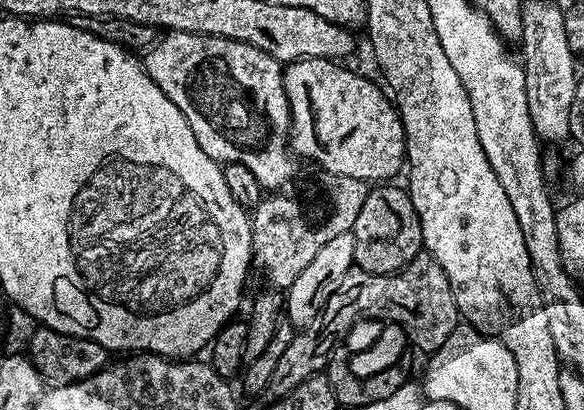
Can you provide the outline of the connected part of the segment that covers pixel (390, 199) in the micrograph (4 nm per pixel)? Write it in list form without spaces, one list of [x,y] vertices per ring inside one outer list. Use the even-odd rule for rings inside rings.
[[[381,182],[370,187],[363,206],[359,210],[359,218],[355,218],[355,226],[352,231],[355,242],[354,265],[365,272],[373,272],[377,276],[388,276],[394,272],[400,272],[419,255],[423,248],[419,214],[411,202],[408,191],[404,187],[396,188],[395,185],[396,183],[393,182]]]

